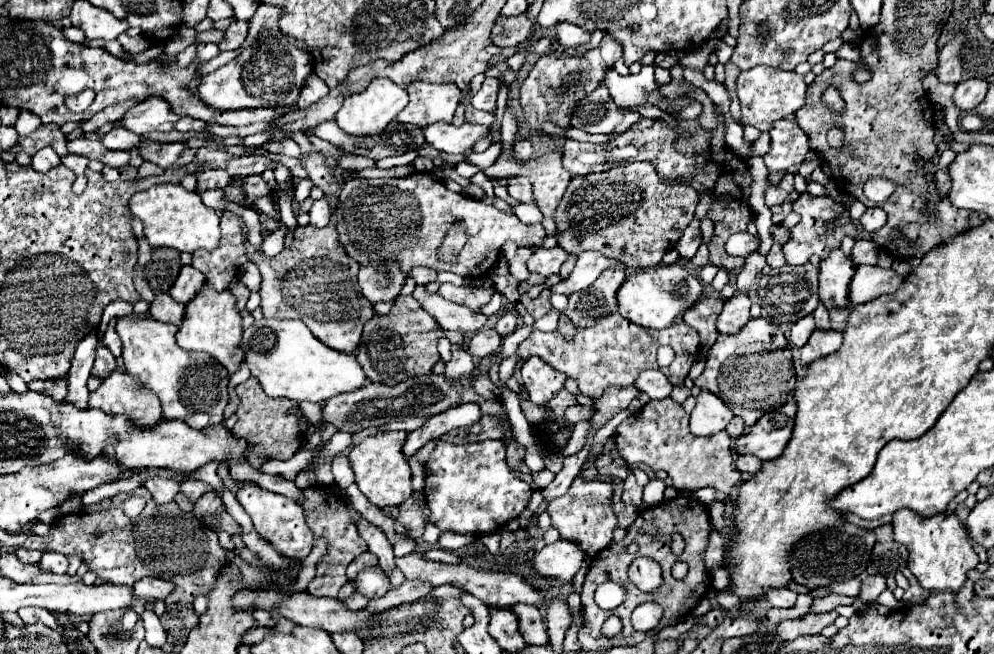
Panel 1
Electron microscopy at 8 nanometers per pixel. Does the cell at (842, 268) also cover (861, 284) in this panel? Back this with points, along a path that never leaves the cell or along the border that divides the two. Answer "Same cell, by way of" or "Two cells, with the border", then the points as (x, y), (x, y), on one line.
Two cells, with the border (851, 307), (849, 302), (849, 284), (853, 279), (853, 274), (856, 270), (856, 265)

